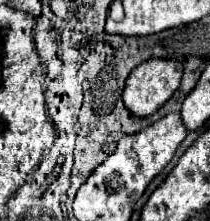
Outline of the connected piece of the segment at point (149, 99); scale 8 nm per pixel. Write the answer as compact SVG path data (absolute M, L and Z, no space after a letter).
M176 60L142 62L128 76L122 100L134 116L152 116L178 90L180 78L182 64Z

